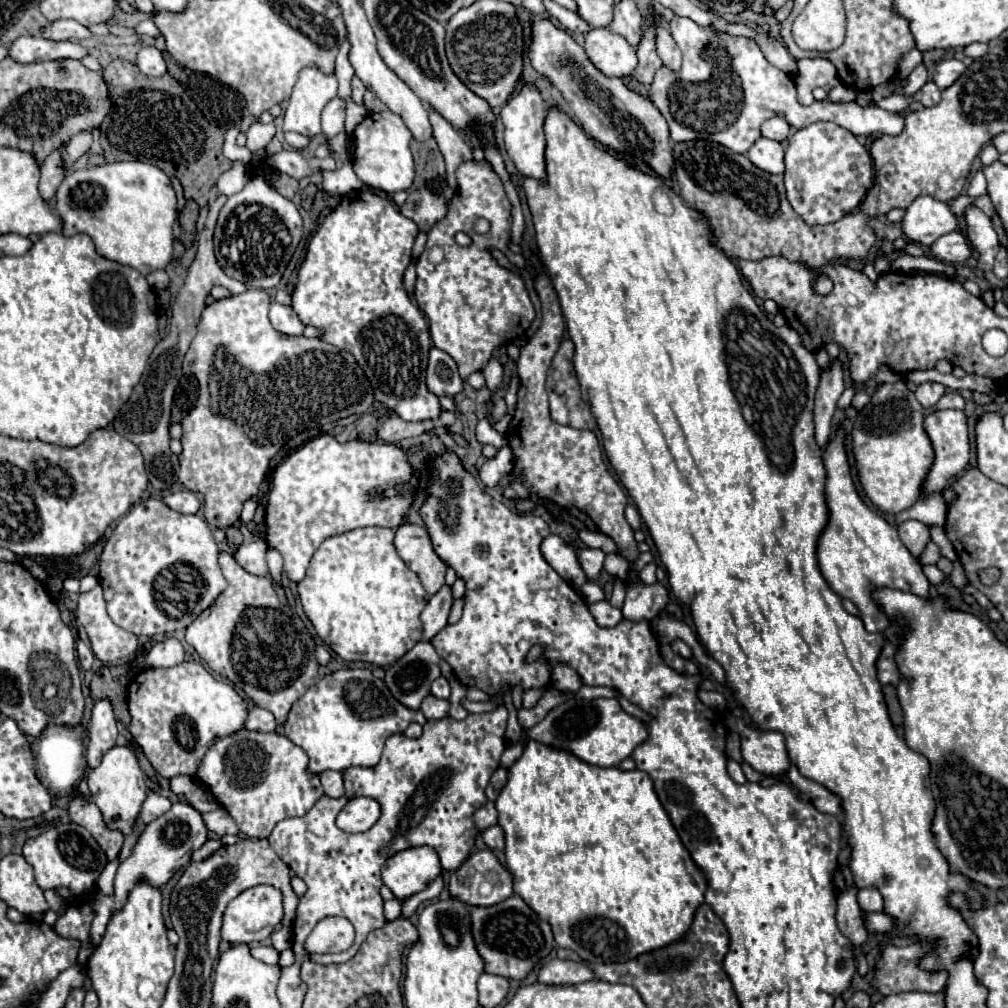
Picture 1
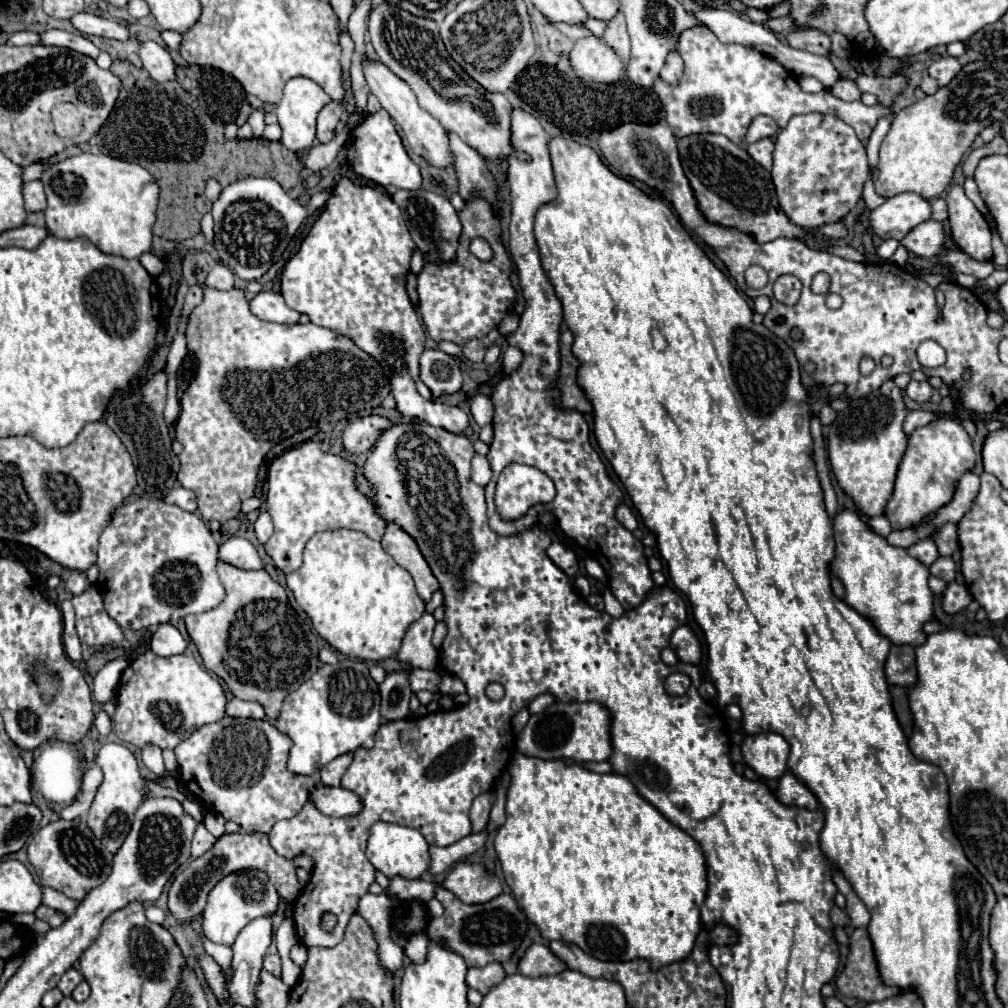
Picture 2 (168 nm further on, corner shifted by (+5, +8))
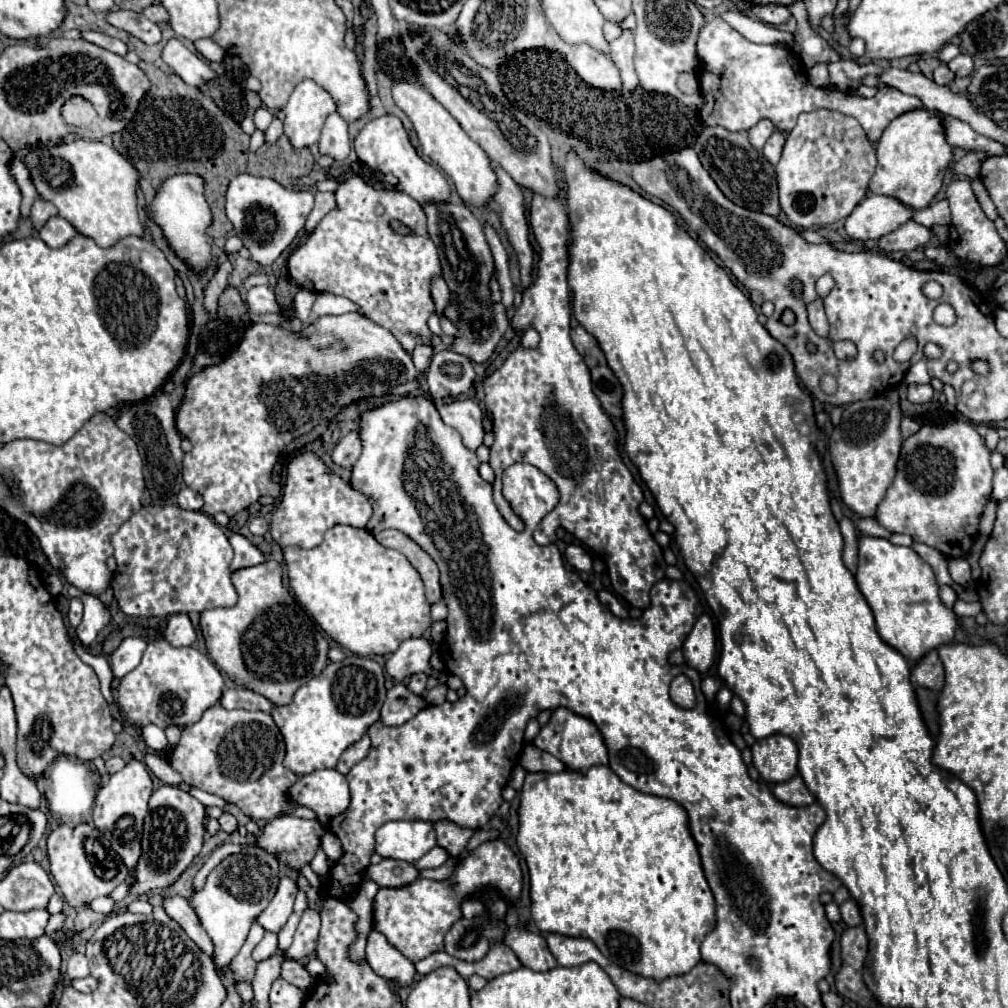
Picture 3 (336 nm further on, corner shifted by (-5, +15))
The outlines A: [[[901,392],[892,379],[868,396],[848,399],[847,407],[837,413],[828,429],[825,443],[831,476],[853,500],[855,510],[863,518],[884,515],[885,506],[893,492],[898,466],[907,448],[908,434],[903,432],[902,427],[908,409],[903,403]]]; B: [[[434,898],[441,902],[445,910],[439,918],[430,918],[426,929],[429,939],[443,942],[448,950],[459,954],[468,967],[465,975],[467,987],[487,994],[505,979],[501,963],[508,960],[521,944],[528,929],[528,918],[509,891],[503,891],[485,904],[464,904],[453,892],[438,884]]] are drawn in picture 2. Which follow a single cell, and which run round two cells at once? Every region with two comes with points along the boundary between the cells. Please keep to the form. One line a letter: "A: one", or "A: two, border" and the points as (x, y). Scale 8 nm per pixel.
A: one
B: two, border (500, 963), (493, 961), (480, 966), (468, 967)

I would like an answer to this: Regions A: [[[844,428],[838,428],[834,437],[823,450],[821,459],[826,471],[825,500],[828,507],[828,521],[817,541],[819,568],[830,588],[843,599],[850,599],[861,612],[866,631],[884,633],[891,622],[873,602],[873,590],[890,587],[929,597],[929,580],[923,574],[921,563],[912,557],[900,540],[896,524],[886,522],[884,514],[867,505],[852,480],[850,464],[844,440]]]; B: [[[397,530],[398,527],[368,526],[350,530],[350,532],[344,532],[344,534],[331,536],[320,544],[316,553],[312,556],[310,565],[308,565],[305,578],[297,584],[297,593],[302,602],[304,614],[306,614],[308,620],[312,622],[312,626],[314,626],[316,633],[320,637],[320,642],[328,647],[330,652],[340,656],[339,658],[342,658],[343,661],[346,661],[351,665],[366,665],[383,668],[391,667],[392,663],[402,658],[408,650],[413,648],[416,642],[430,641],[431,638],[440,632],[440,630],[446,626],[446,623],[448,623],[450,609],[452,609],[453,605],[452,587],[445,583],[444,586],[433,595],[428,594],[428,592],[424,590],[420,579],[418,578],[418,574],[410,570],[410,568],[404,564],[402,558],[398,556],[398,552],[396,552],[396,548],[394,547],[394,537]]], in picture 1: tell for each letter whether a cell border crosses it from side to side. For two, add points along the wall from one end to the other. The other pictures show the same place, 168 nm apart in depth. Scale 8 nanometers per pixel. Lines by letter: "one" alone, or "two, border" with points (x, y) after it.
A: one
B: two, border (431, 595), (419, 615), (423, 626), (422, 640)

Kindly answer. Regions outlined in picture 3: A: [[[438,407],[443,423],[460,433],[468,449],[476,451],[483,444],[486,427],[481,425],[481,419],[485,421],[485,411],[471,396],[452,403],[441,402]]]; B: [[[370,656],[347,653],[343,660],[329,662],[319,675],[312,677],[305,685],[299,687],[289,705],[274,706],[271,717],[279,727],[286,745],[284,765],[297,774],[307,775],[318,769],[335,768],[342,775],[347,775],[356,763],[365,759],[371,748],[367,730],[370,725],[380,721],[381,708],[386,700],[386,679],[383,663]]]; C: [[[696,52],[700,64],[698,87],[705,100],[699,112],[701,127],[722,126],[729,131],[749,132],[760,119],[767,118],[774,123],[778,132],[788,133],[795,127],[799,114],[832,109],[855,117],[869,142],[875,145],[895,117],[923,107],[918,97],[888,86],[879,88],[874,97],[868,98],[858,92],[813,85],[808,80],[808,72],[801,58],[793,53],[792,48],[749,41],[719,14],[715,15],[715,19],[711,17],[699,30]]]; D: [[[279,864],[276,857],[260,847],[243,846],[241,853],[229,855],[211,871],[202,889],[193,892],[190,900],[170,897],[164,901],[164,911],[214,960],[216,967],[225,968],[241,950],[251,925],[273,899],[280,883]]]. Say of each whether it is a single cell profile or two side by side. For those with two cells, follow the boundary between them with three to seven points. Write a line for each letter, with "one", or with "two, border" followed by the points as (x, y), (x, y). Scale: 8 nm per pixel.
A: one
B: two, border (365, 735), (351, 744), (340, 755), (335, 767)
C: one
D: two, border (190, 900), (189, 904), (194, 909), (200, 924), (214, 947), (214, 959)

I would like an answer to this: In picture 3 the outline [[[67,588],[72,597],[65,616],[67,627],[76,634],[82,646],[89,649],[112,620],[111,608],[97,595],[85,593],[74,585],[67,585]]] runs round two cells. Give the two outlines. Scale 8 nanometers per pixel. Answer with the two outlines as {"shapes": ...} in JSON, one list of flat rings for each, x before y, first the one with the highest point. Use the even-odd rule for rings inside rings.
{"shapes":[[[67,585,67,588,72,598,79,598,83,602,82,621,74,633,82,646,89,649,99,633,112,620,111,608,106,603,103,603,97,595,85,593,85,591,77,589,74,585]],[[70,599,68,610,69,611,65,616,65,621,67,621,67,627,69,627,71,631,75,632,79,623,82,621,82,615,84,613,84,605,81,599]]]}

